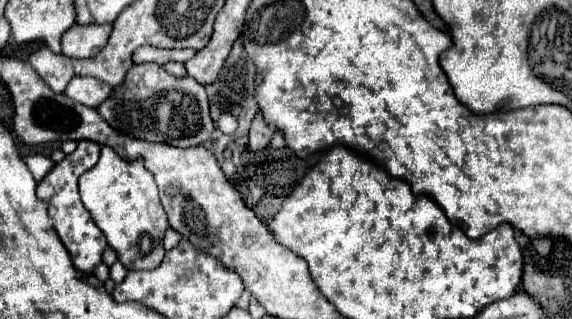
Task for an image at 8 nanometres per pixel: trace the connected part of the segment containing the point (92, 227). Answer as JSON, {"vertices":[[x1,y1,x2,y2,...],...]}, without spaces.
{"vertices":[[86,139,78,141,76,151,66,155,60,163,56,163,50,169,50,173,38,183,38,189,36,189,36,195,42,201,48,201,48,215,54,223,54,229,56,229,60,241,64,243,64,247,68,249,74,267,82,273,92,273,102,263,102,253,108,245,104,233,92,221,90,213,86,211,86,207,82,205,80,195,78,195,78,177,82,173,86,173,88,169,92,169,98,163,98,157,100,157,100,145,98,143,90,143]]}

